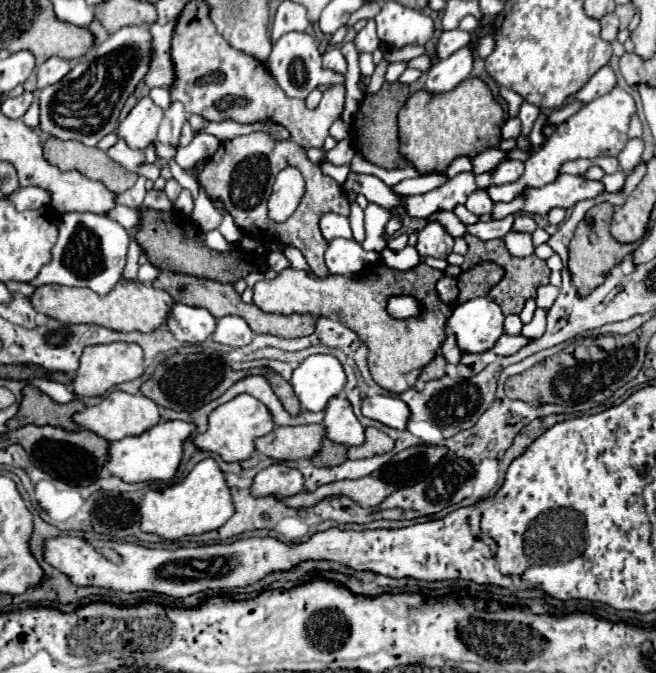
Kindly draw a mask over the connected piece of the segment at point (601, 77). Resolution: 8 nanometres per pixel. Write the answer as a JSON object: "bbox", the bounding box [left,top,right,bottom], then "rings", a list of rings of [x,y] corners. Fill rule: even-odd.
{"bbox":[574,66,616,102],"rings":[[[604,66],[590,78],[590,82],[578,94],[574,94],[574,98],[582,100],[582,102],[592,102],[598,96],[608,94],[614,86],[616,86],[616,74],[610,66]]]}

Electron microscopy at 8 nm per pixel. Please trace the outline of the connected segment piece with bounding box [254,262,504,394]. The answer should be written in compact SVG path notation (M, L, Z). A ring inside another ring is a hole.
M420 262L410 270L394 270L382 264L382 274L376 268L368 274L358 278L352 276L326 276L318 278L306 270L286 268L272 280L262 280L254 286L254 304L264 312L272 314L312 314L312 316L326 316L332 320L342 322L350 330L358 334L358 338L368 346L368 368L378 386L392 394L402 394L410 390L424 366L436 356L438 348L446 340L446 314L450 316L456 306L472 300L476 296L488 296L492 286L502 280L502 268L494 262L482 262L474 268L462 272L458 276L458 298L454 304L446 304L440 300L436 292L436 282L444 276L442 270ZM392 294L416 294L420 302L424 302L424 318L408 318L408 322L396 322L388 318L384 310L384 302Z

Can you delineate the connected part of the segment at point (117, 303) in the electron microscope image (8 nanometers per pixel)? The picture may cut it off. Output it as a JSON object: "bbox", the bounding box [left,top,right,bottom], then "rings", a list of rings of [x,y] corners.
{"bbox":[30,280,174,332],"rings":[[[120,280],[106,296],[92,292],[90,288],[68,288],[58,284],[38,286],[34,296],[30,298],[36,312],[46,314],[54,320],[66,324],[98,324],[116,332],[154,332],[162,324],[166,324],[168,314],[174,306],[174,300],[168,292],[156,290],[152,286],[144,286],[136,280]]]}

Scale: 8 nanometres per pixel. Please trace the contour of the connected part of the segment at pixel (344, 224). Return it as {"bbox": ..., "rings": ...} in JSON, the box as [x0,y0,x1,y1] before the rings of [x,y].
{"bbox":[320,214,352,242],"rings":[[[324,214],[320,218],[320,230],[324,238],[330,242],[334,238],[352,238],[350,230],[350,220],[346,216],[336,216],[336,214]]]}

